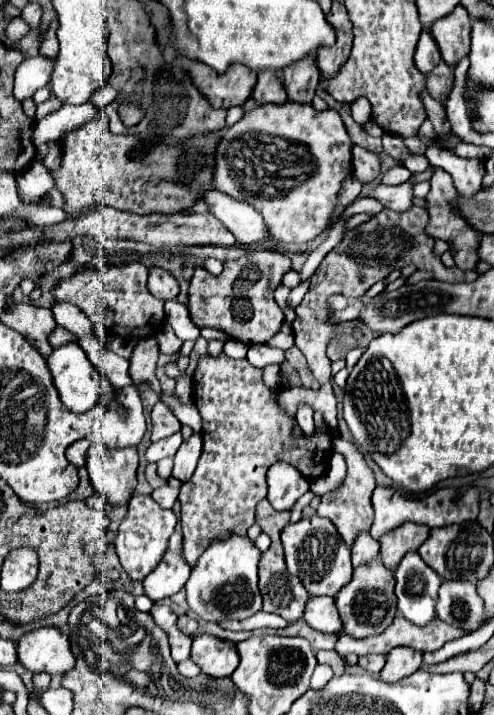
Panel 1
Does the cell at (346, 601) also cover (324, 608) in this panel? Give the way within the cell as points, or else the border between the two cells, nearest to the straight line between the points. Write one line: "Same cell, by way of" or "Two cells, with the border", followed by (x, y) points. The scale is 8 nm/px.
Two cells, with the border (335, 597), (335, 603), (342, 621), (343, 629)

